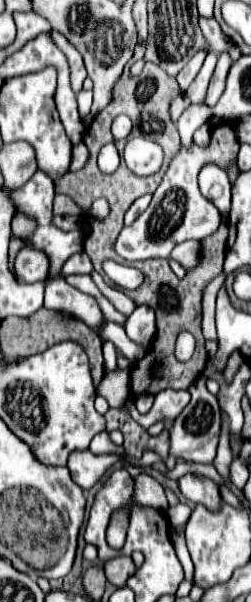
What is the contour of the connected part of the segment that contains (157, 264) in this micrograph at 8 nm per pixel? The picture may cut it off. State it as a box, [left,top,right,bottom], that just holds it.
[126,216,228,395]

